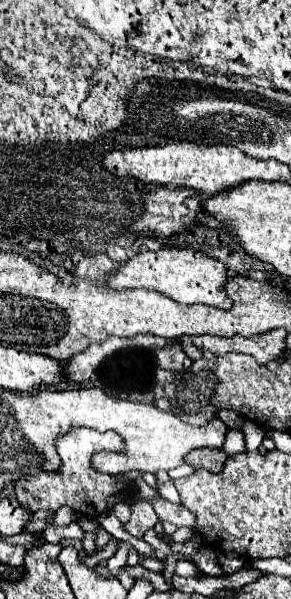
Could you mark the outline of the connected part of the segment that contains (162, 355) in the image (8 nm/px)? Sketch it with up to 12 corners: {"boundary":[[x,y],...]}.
{"boundary":[[178,343],[158,349],[156,359],[172,373],[188,371],[192,359]]}

